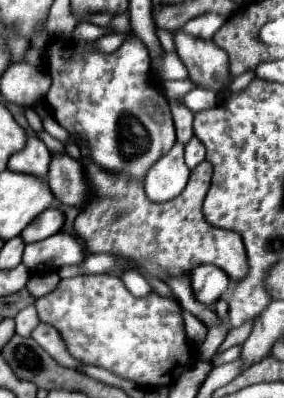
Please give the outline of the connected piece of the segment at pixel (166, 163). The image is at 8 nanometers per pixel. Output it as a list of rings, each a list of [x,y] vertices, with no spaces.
[[[175,143],[175,147],[147,171],[143,181],[147,199],[153,203],[175,199],[185,189],[189,175],[191,171],[183,161],[183,145]]]

